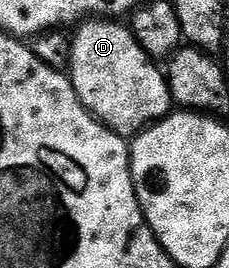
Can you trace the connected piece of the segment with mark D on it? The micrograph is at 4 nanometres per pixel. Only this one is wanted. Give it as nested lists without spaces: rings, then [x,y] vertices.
[[[93,17],[82,22],[76,31],[77,36],[71,39],[67,74],[85,110],[103,126],[122,137],[132,137],[174,110],[166,72],[162,68],[160,71],[160,66],[139,45],[132,26],[124,27],[113,17]]]

